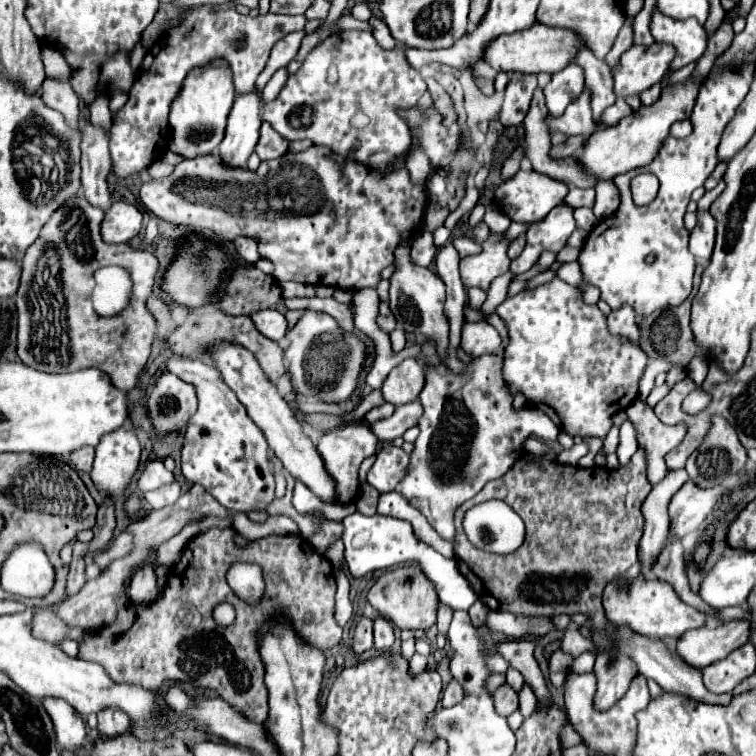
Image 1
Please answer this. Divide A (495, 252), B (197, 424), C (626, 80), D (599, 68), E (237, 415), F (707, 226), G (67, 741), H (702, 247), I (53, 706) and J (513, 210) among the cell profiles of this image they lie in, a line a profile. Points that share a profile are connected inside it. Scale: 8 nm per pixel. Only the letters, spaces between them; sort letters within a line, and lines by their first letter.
A
B E
C
D
F H
G I
J

